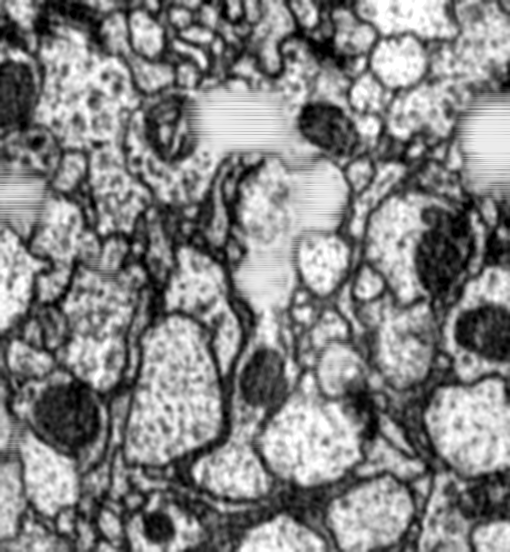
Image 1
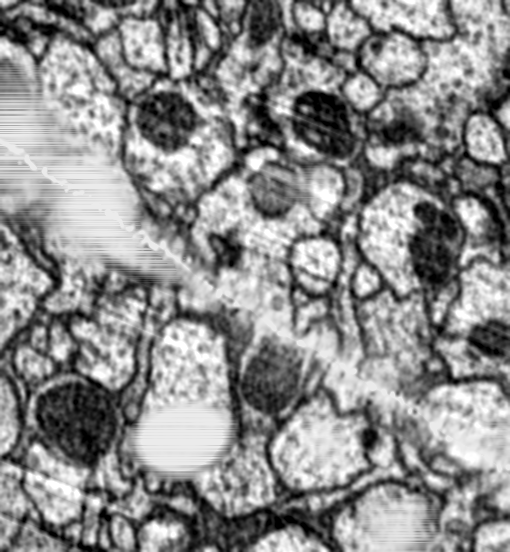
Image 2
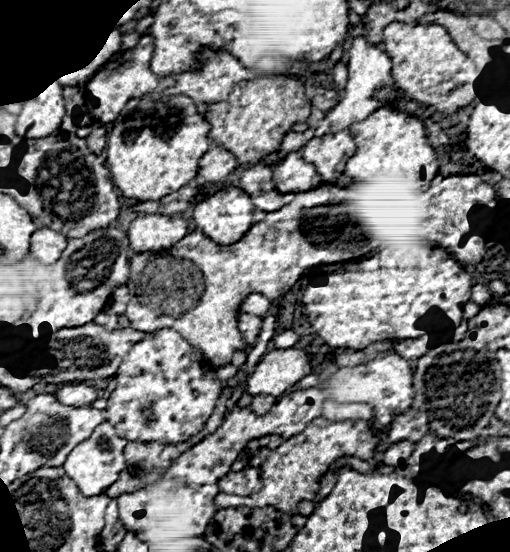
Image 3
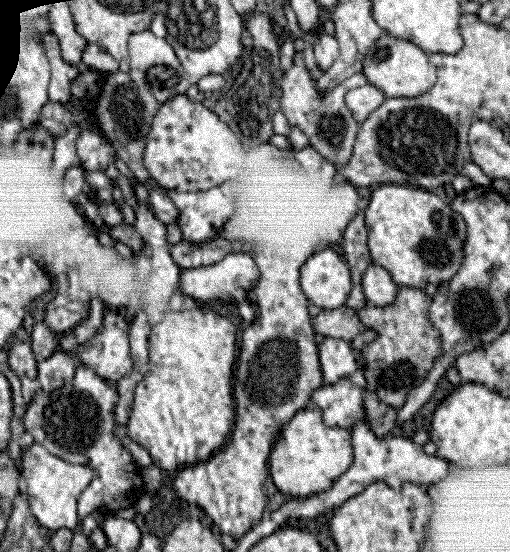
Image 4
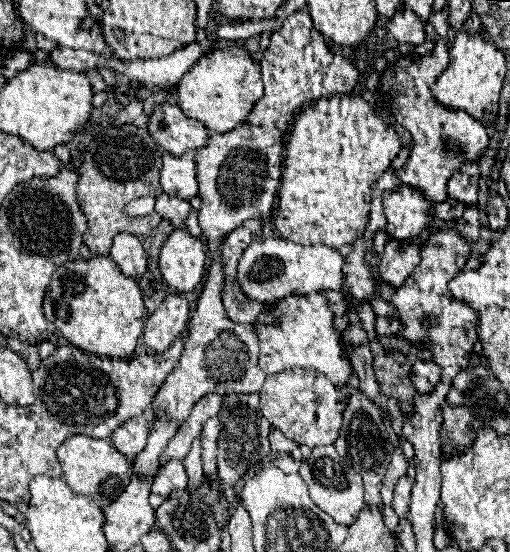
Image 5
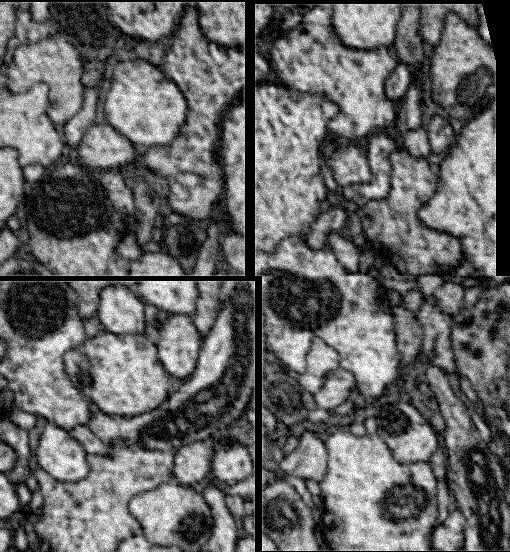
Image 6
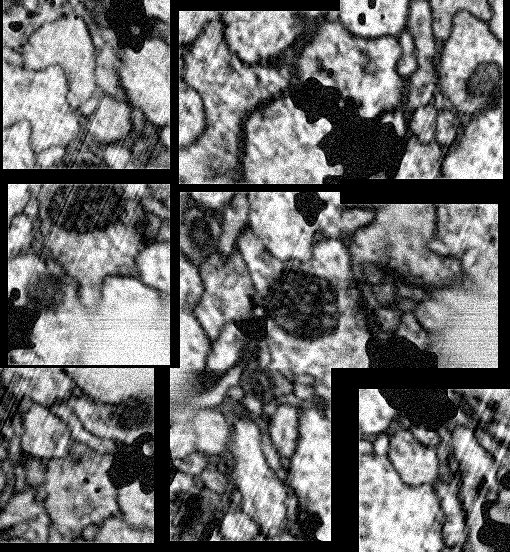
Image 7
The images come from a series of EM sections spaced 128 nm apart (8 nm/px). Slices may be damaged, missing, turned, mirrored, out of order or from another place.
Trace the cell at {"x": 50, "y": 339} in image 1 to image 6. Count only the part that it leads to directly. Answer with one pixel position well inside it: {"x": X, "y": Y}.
{"x": 395, "y": 85}

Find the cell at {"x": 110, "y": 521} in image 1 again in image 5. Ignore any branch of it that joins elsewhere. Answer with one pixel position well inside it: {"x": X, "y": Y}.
{"x": 405, "y": 26}

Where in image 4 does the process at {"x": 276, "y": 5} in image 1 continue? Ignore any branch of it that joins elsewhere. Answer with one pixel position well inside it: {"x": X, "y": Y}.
{"x": 256, "y": 95}

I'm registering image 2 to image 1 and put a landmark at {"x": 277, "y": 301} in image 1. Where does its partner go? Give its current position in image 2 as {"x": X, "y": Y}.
{"x": 269, "y": 300}

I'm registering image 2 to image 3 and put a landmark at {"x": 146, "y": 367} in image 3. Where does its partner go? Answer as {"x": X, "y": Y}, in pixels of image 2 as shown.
{"x": 209, "y": 136}

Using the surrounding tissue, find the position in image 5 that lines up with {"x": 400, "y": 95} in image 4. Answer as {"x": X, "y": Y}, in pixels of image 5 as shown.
{"x": 94, "y": 443}

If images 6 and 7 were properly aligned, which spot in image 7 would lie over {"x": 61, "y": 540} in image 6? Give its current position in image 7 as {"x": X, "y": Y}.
{"x": 42, "y": 523}

